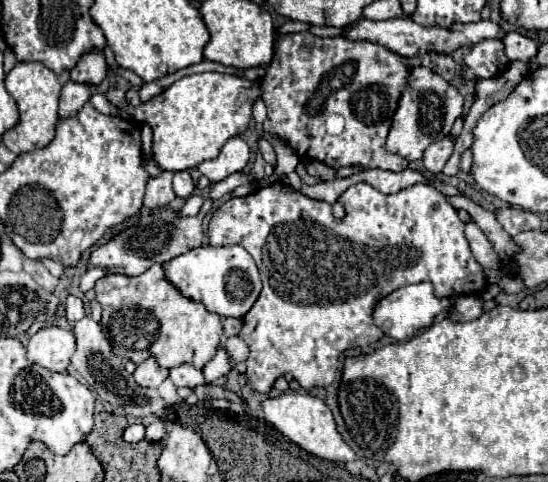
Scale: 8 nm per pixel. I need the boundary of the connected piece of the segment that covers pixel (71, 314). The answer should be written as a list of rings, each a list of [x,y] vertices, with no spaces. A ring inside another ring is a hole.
[[[68,296],[68,298],[66,298],[66,320],[68,320],[68,322],[78,322],[80,318],[84,318],[82,298],[78,298],[78,296]]]

